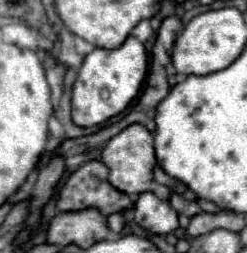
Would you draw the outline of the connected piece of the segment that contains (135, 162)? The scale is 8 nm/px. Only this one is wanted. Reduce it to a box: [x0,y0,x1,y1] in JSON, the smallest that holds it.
[101,123,171,201]

